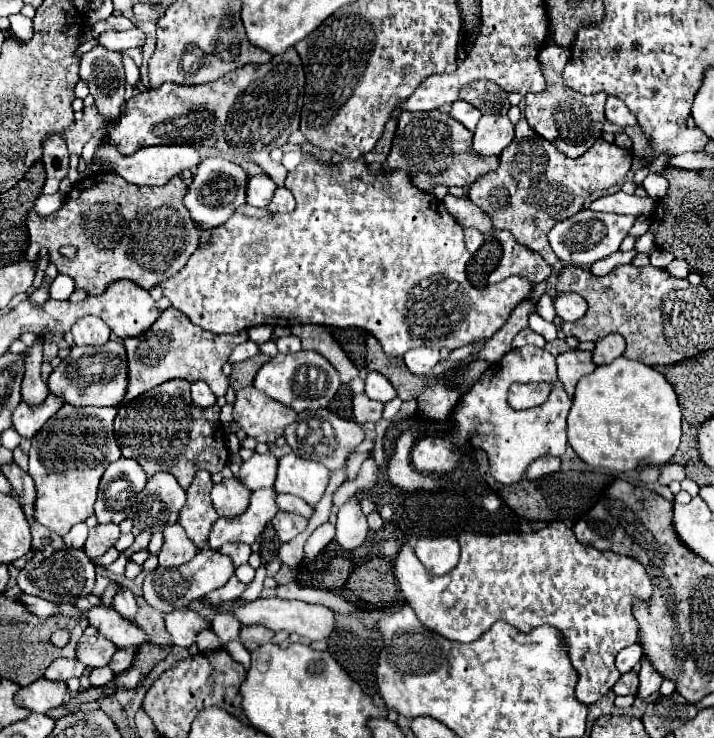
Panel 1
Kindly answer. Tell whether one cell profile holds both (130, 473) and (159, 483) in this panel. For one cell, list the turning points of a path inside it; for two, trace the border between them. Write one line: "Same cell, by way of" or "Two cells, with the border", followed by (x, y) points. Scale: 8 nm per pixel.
Two cells, with the border (130, 517), (132, 506), (135, 504), (138, 494), (140, 494), (140, 492), (143, 492), (144, 488), (146, 487), (147, 477)

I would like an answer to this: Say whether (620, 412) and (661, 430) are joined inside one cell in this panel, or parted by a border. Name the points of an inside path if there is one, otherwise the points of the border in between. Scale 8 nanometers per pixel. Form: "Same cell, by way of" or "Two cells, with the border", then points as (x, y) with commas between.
Same cell, by way of (639, 419)

